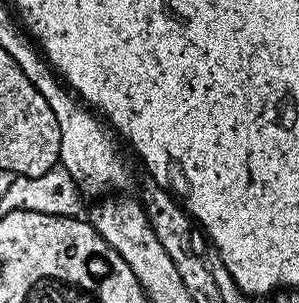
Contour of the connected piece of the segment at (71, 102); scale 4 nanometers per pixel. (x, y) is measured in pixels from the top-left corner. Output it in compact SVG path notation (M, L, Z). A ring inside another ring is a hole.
M24 59L20 61L20 66L22 71L26 71L26 79L30 79L30 83L34 83L34 87L38 87L42 97L50 103L50 107L54 111L54 119L58 119L60 128L59 164L74 179L81 194L88 196L89 193L90 196L96 197L95 199L100 199L113 191L127 190L124 188L128 185L128 169L124 166L124 161L120 158L115 143L112 142L107 131L100 126L101 118L91 108L81 104L65 88L61 78L57 76L47 60L39 60L27 61Z

